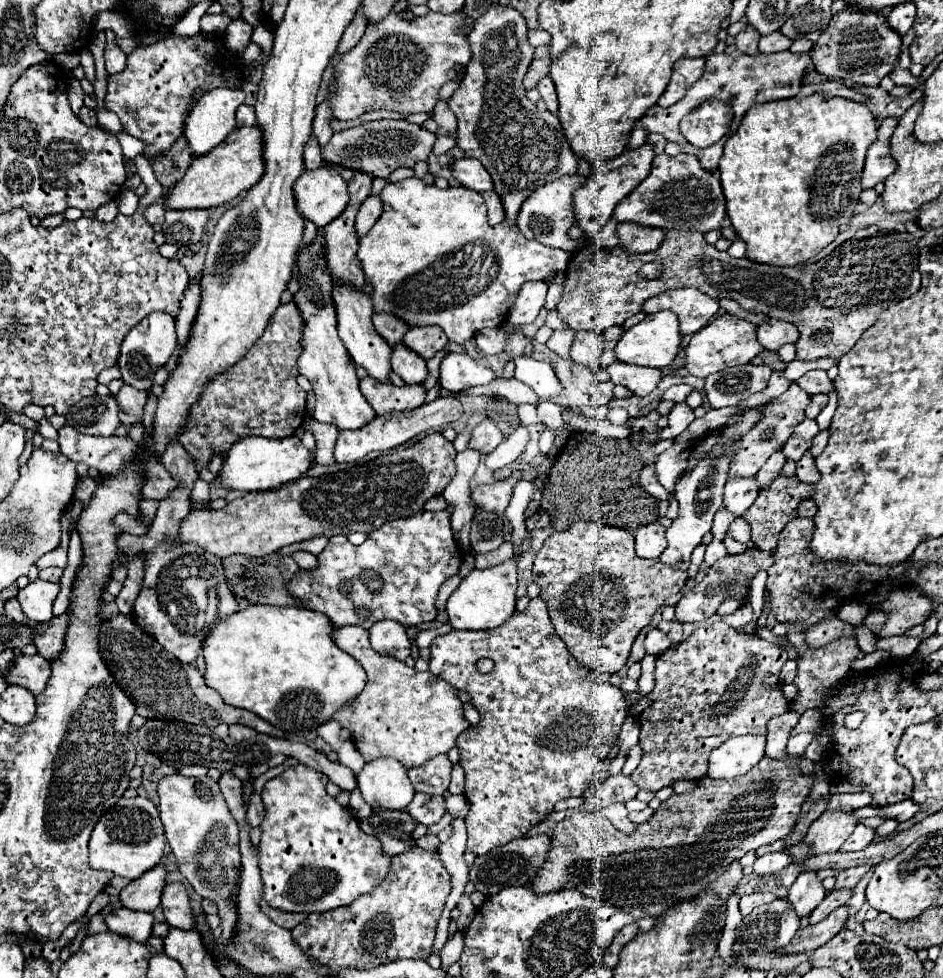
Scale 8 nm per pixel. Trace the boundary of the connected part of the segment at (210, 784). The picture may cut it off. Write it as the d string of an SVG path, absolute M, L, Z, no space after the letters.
M180 773L174 775L166 775L158 781L158 811L160 811L160 819L164 825L164 833L168 839L168 845L172 847L176 861L180 865L182 875L188 879L188 883L192 885L192 889L206 897L212 899L218 905L218 915L222 919L222 931L220 935L232 935L232 925L236 923L236 905L230 903L230 889L232 883L238 877L238 869L240 869L240 851L238 851L238 823L232 819L228 805L224 803L224 797L218 789L218 783L212 781L208 775L204 777L184 777Z

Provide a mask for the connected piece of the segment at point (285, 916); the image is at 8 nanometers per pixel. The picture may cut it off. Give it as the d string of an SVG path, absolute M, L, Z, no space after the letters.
M264 899L260 901L260 911L264 915L270 917L270 921L274 921L278 927L284 927L284 929L292 929L296 927L300 921L306 919L306 915L300 915L300 913L282 913L282 911L276 911L272 907L268 907L268 903L264 903Z

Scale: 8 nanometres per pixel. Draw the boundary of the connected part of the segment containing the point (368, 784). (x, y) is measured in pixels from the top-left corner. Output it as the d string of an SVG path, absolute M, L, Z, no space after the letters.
M388 757L366 763L356 779L364 801L372 807L380 805L386 809L404 811L416 793L404 765Z

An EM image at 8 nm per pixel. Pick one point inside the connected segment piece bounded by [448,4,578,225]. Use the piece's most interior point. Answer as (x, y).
(522, 147)

